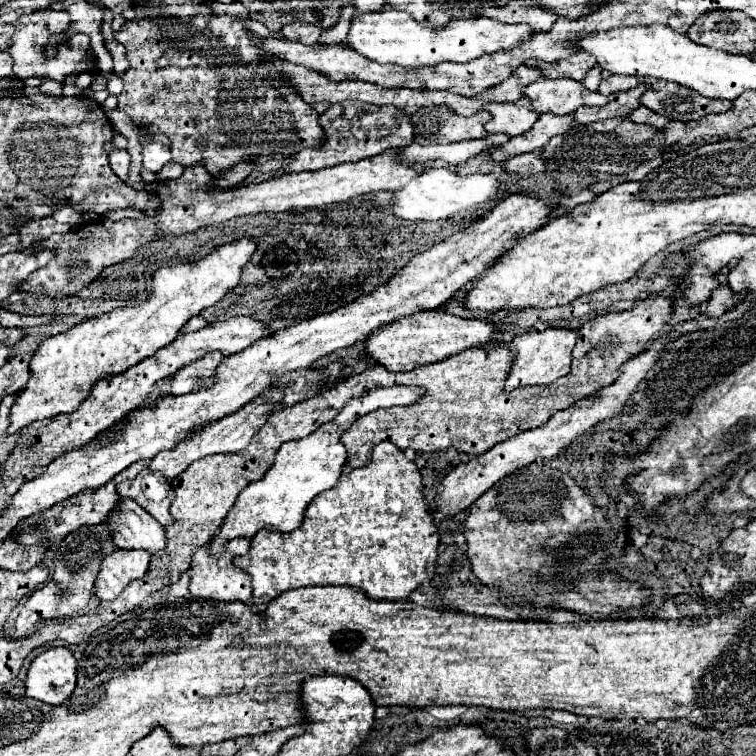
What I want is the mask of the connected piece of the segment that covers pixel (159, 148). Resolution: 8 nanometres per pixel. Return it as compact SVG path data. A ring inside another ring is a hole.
M149 141L143 145L143 167L151 173L159 173L161 167L171 161L171 151L167 145L159 141Z

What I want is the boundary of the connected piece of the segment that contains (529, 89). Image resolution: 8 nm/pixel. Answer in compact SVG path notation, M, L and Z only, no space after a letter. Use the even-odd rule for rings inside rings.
M545 77L527 85L523 95L531 99L533 111L537 113L551 111L555 115L573 113L581 105L605 105L609 101L607 95L601 95L599 91L589 91L579 81Z

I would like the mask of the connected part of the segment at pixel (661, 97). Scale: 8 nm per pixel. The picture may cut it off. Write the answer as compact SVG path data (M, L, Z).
M645 79L649 89L641 97L641 105L665 115L671 121L695 121L703 113L703 95L661 79Z

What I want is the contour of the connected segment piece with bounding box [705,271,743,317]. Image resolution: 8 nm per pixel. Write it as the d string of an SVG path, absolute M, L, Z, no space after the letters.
M721 271L721 275L719 275L719 283L721 283L721 287L717 287L717 291L711 295L709 305L705 307L705 315L713 315L713 317L717 317L717 315L725 313L729 307L733 307L733 303L737 303L737 301L743 299L743 297L733 295L733 293L729 291L729 285L725 283L725 279L727 279L727 271Z

